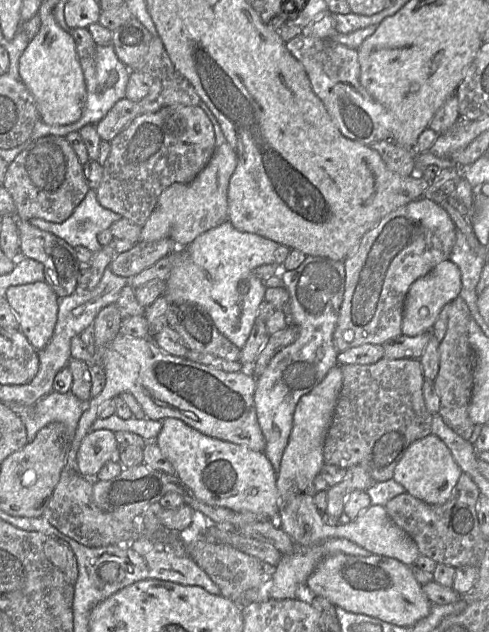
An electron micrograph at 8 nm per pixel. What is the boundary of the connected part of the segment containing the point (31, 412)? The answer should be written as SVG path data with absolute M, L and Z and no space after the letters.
M52 390L38 400L25 414L23 423L27 432L28 443L32 442L37 432L51 422L62 422L72 434L72 440L84 405L71 391L60 393Z

